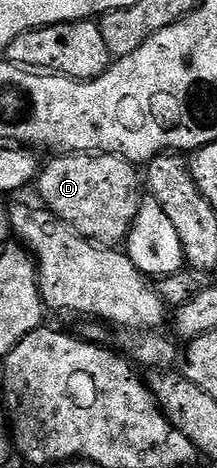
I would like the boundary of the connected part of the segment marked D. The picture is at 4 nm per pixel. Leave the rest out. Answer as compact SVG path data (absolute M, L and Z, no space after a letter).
M64 153L50 160L40 168L37 178L39 197L43 200L40 202L90 241L104 247L122 246L139 205L145 200L140 174L135 174L136 166L112 153Z

